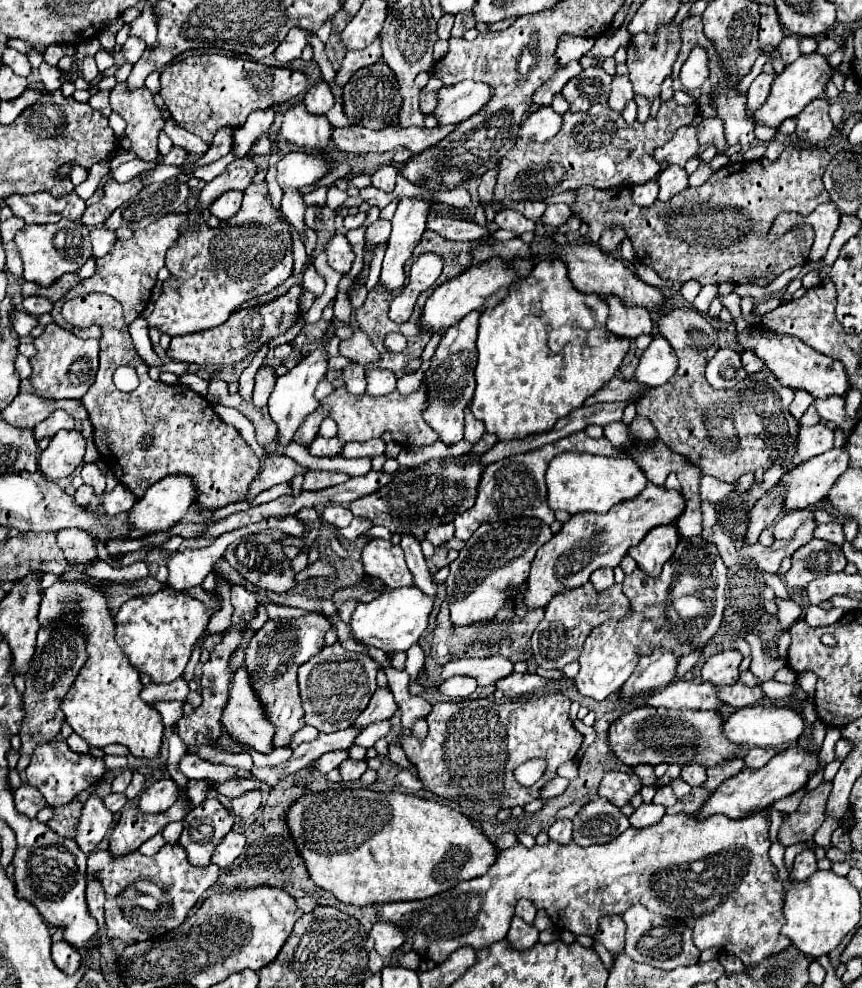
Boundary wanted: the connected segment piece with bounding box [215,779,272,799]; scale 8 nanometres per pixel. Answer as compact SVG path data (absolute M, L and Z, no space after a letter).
M242 779L237 783L234 781L226 781L224 783L219 783L218 786L215 787L216 791L229 799L240 797L244 793L254 789L259 789L262 792L270 792L272 787L266 785L265 789L263 789L263 784L248 779Z

